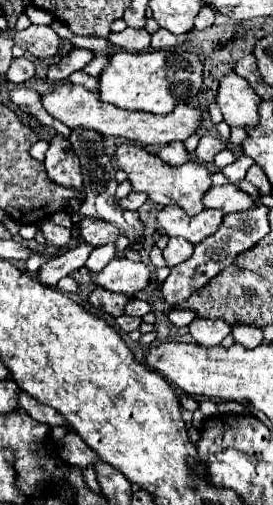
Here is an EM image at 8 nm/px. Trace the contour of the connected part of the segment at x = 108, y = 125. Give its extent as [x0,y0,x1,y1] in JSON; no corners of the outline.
[43,83,201,145]

